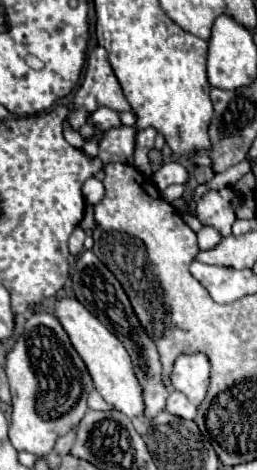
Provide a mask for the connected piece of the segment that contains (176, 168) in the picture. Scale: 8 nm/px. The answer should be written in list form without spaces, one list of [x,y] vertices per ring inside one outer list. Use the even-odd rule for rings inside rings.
[[[164,163],[158,171],[154,171],[152,181],[154,185],[172,185],[172,183],[185,184],[189,179],[187,169],[184,169],[180,163]]]

